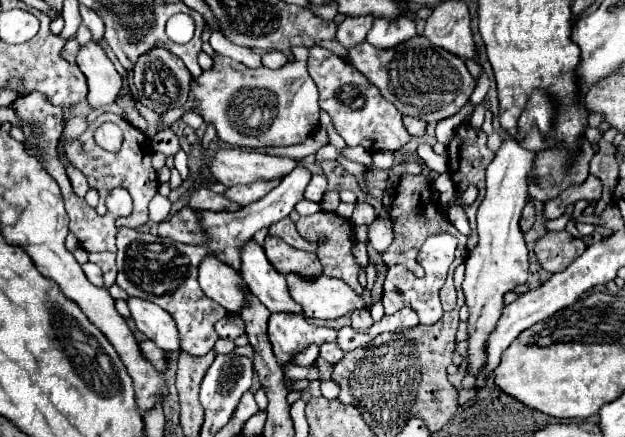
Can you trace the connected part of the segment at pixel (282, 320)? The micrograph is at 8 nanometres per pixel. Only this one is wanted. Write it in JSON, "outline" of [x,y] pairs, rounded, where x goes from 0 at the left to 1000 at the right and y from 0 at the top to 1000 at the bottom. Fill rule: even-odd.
{"outline":[[[437,714],[430,728],[430,778],[446,833],[466,828],[466,810],[491,796],[494,787],[536,783],[536,751],[510,751],[491,741],[488,723],[466,723],[466,714]]]}

